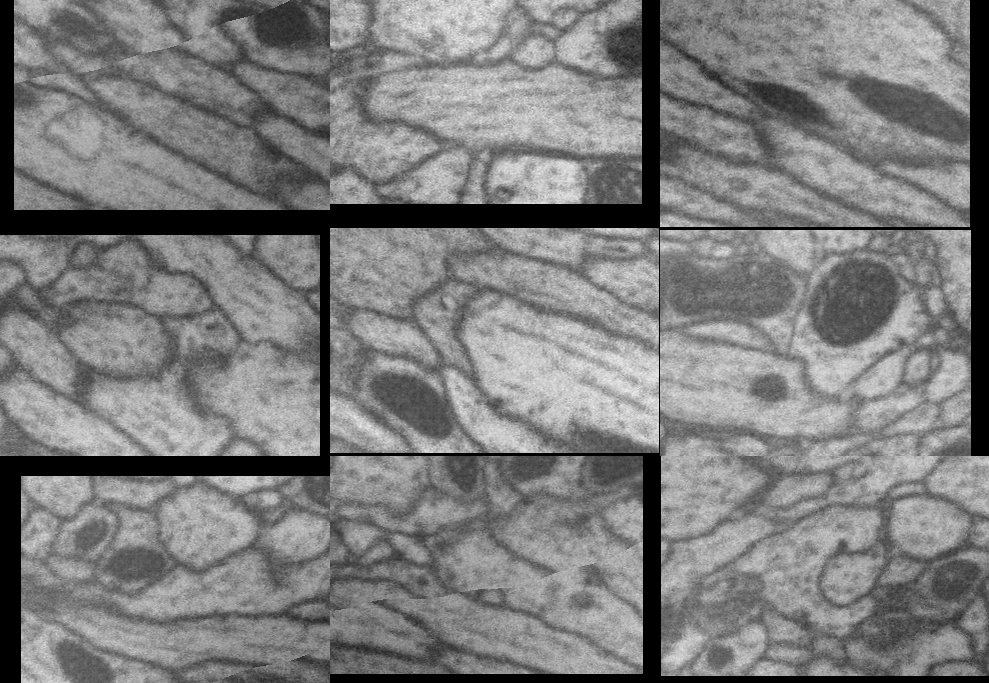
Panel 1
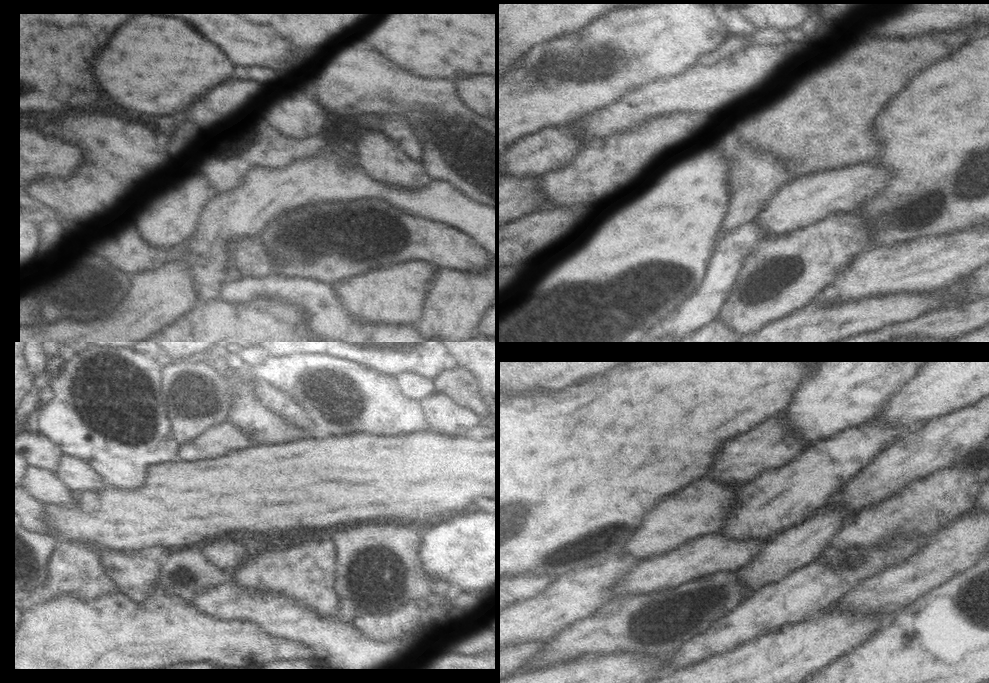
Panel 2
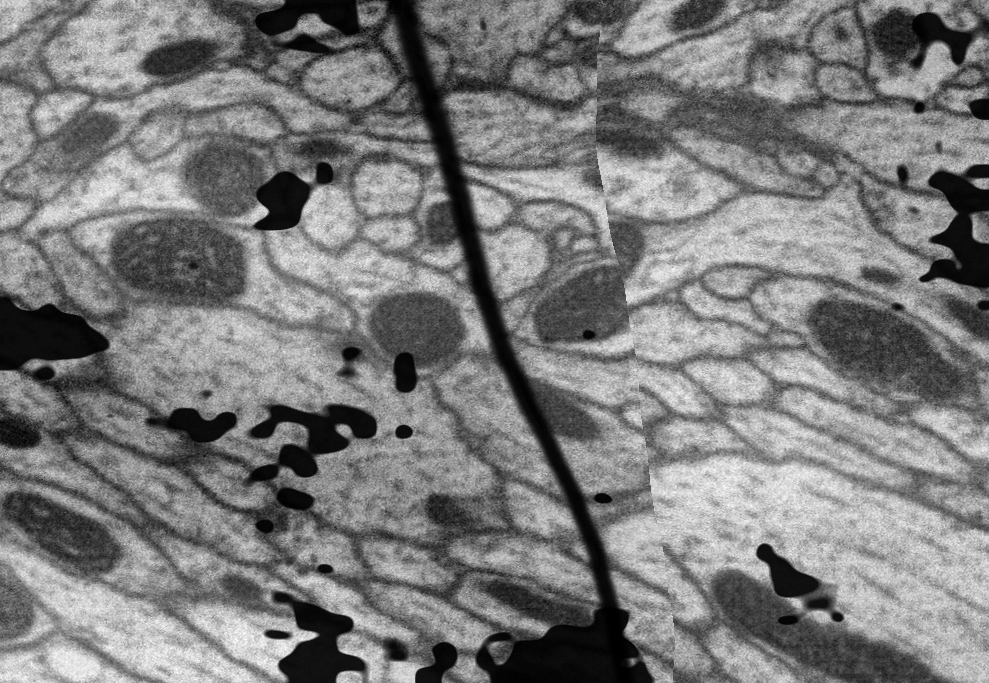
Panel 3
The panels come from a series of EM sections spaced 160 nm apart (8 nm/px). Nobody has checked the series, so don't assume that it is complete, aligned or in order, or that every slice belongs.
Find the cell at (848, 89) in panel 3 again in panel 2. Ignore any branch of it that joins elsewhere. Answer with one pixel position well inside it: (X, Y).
(218, 439)

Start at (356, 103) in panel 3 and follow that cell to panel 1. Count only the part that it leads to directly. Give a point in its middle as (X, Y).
(924, 528)

